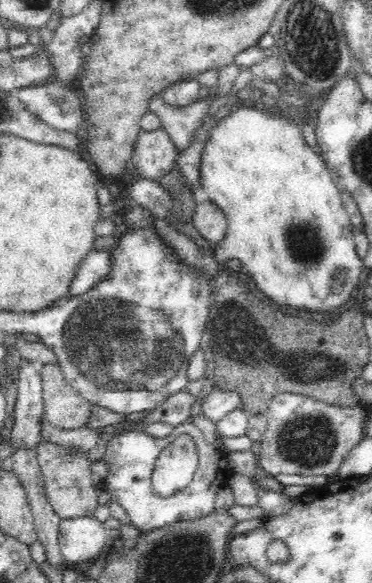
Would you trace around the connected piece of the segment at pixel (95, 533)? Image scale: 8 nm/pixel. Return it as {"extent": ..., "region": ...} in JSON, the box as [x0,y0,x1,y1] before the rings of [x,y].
{"extent":[58,515,109,565],"region":[[[94,515],[62,519],[58,540],[64,565],[101,557],[108,538],[109,530]]]}

